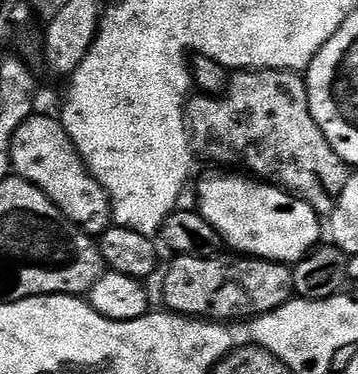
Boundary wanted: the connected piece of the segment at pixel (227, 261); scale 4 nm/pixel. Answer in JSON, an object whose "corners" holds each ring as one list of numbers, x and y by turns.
{"corners":[[220,253,210,257,175,255,172,260,163,271,163,301,168,312,184,317,204,321,247,321,284,307,295,295,291,267,274,263,272,259]]}

